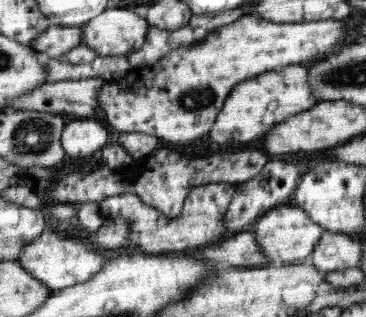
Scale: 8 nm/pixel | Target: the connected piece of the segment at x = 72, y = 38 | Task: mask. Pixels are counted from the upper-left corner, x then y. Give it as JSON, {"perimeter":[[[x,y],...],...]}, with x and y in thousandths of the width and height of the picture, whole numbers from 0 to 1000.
{"perimeter":[[[137,79],[85,136],[85,148],[123,189],[150,189],[221,136],[227,136],[227,104],[219,85]]]}

